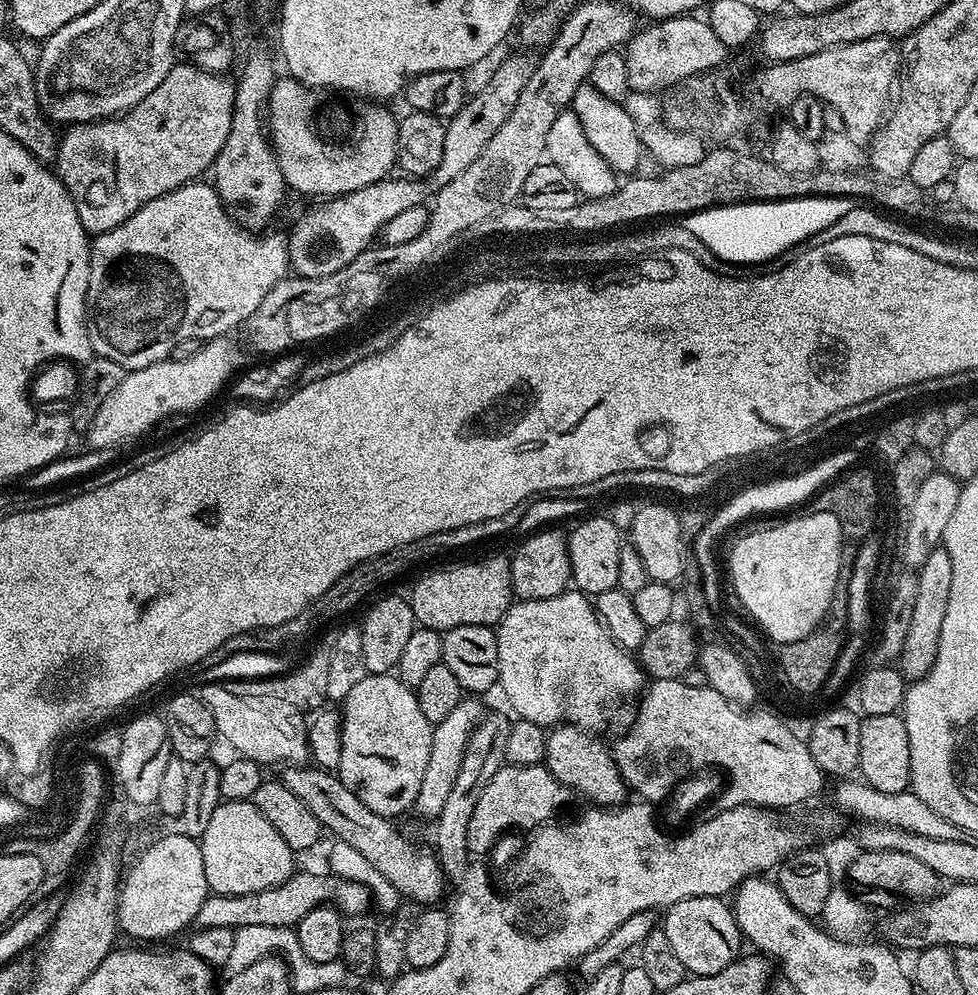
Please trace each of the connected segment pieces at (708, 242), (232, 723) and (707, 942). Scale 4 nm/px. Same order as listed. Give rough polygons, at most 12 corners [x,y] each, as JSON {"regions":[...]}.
{"regions":[[[850,196],[717,205],[683,217],[709,253],[760,264],[854,210]],[[205,683],[219,739],[261,766],[309,763],[303,711]],[[686,898],[662,927],[685,973],[718,974],[741,955],[733,905]]]}

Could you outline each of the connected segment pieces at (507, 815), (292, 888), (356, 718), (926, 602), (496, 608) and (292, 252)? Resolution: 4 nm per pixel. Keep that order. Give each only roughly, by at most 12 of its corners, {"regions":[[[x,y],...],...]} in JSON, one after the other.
{"regions":[[[543,764],[490,778],[466,830],[484,855],[507,828],[549,823],[571,800]],[[293,871],[254,894],[202,902],[196,928],[292,928],[310,910],[360,916],[362,882]],[[399,675],[342,701],[340,781],[374,814],[411,809],[433,725]],[[943,546],[918,566],[918,599],[898,667],[928,675],[938,654],[954,565]],[[512,562],[428,572],[410,603],[421,628],[495,626],[514,602]],[[385,178],[312,208],[288,237],[291,271],[338,274],[425,181]]]}

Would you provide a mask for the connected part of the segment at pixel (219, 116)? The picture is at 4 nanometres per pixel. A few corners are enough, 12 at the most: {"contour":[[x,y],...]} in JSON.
{"contour":[[187,62],[54,161],[89,234],[216,163],[236,86]]}

